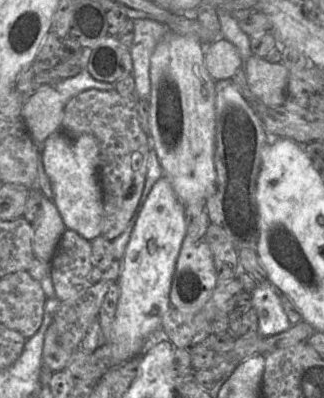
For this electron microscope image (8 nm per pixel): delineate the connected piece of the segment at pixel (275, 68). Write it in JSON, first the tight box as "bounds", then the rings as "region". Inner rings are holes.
{"bounds":[244,55,289,107],"region":[[[252,55],[244,63],[244,70],[252,93],[260,102],[270,107],[282,106],[286,99],[289,70],[282,63],[271,63]]]}

